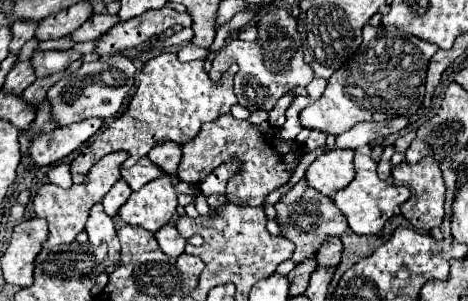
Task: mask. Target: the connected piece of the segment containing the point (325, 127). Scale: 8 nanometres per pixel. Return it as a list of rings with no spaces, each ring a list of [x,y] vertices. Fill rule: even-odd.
[[[365,24],[361,48],[343,68],[333,72],[323,96],[311,102],[299,114],[301,126],[339,136],[341,132],[363,120],[379,122],[393,116],[413,116],[423,104],[427,64],[437,50],[437,44],[425,42],[399,28],[375,28],[371,24]]]

